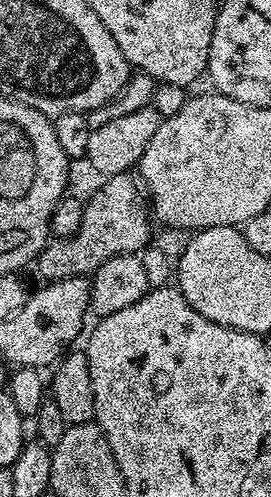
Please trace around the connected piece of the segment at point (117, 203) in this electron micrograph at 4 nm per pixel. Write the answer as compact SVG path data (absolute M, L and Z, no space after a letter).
M129 173L109 175L103 181L106 183L90 199L85 199L78 232L71 238L51 241L41 250L36 259L36 267L42 280L55 282L61 278L92 276L100 264L112 260L112 256L138 254L151 245L152 214L144 201L139 183L134 183L130 177Z

